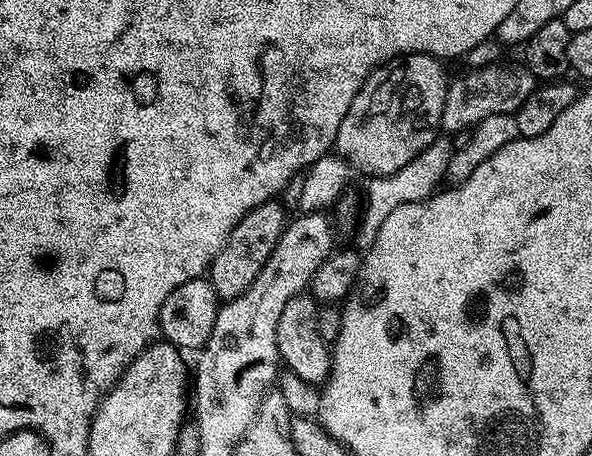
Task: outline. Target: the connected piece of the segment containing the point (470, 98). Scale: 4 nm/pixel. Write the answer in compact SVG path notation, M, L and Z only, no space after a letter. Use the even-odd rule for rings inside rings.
M495 63L482 68L469 68L465 77L449 84L446 103L442 107L441 130L445 134L471 130L482 123L487 116L515 114L526 103L528 96L538 88L538 82L531 71L523 64L502 65Z

